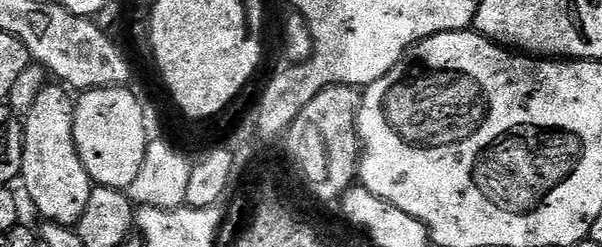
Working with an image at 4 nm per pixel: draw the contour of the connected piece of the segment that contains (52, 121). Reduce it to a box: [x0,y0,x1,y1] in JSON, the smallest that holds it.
[19,84,94,228]

